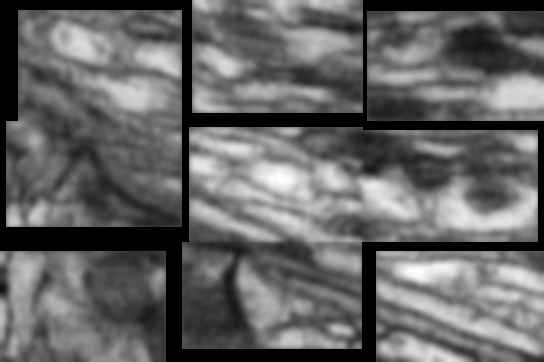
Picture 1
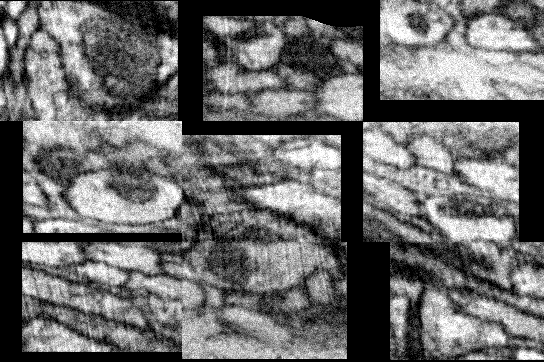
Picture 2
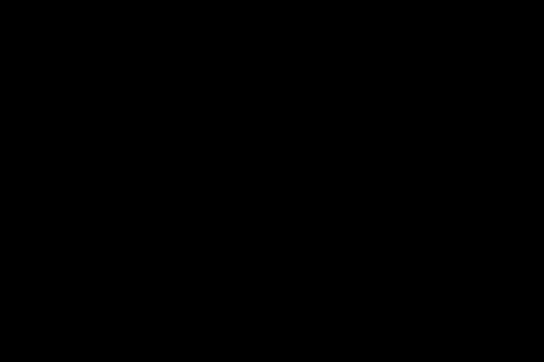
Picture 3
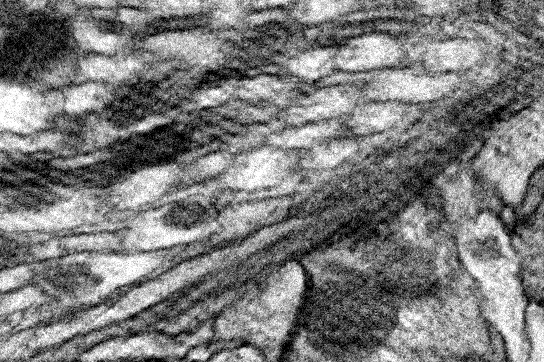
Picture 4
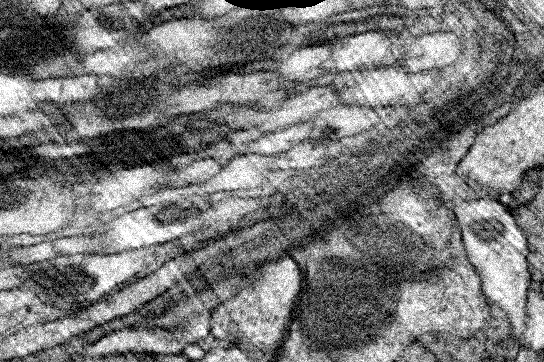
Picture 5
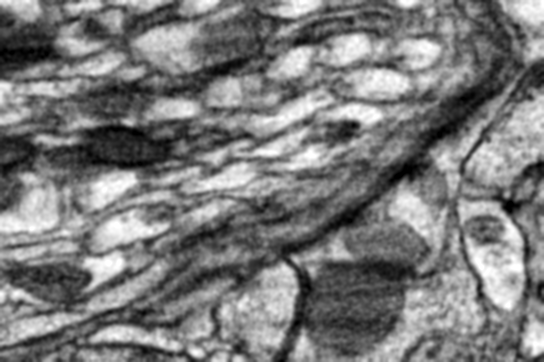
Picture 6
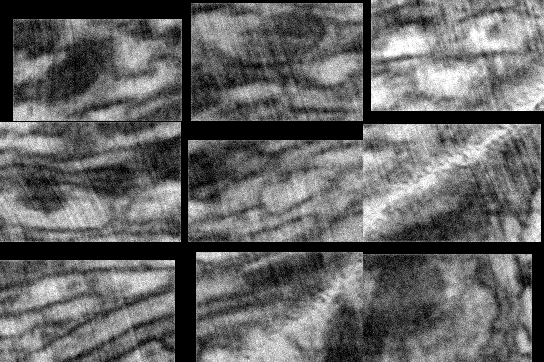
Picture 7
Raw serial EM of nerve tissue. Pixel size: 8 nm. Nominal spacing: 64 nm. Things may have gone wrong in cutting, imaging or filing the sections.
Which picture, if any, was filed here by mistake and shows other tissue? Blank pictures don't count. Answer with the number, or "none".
none

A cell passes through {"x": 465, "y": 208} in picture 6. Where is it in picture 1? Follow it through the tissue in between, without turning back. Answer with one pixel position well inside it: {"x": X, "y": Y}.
{"x": 27, "y": 264}

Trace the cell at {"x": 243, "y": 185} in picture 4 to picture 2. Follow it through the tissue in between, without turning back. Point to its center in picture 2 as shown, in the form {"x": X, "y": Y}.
{"x": 382, "y": 148}

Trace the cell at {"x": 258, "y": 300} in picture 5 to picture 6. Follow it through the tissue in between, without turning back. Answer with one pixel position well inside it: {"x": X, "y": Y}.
{"x": 258, "y": 319}

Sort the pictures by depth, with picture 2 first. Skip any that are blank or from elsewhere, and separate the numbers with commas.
2, 7, 1, 4, 5, 6

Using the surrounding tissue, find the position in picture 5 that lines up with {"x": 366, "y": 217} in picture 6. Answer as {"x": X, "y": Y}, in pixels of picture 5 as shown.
{"x": 361, "y": 210}

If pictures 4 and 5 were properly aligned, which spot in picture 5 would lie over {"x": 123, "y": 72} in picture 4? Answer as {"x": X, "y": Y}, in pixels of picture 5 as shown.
{"x": 127, "y": 66}

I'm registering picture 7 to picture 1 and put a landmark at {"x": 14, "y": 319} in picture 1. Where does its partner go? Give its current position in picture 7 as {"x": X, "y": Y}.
{"x": 519, "y": 314}

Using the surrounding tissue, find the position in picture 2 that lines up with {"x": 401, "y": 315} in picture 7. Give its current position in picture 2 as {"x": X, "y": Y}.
{"x": 124, "y": 68}

